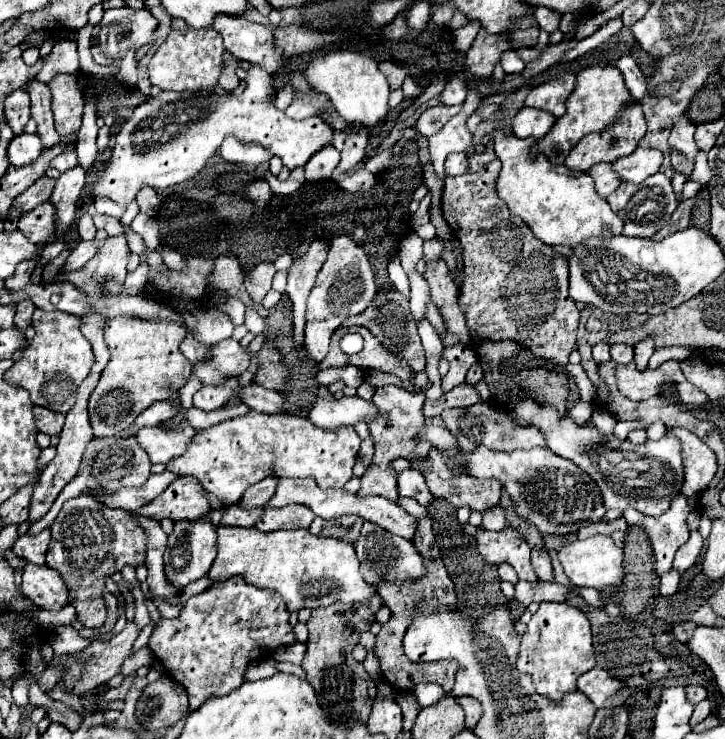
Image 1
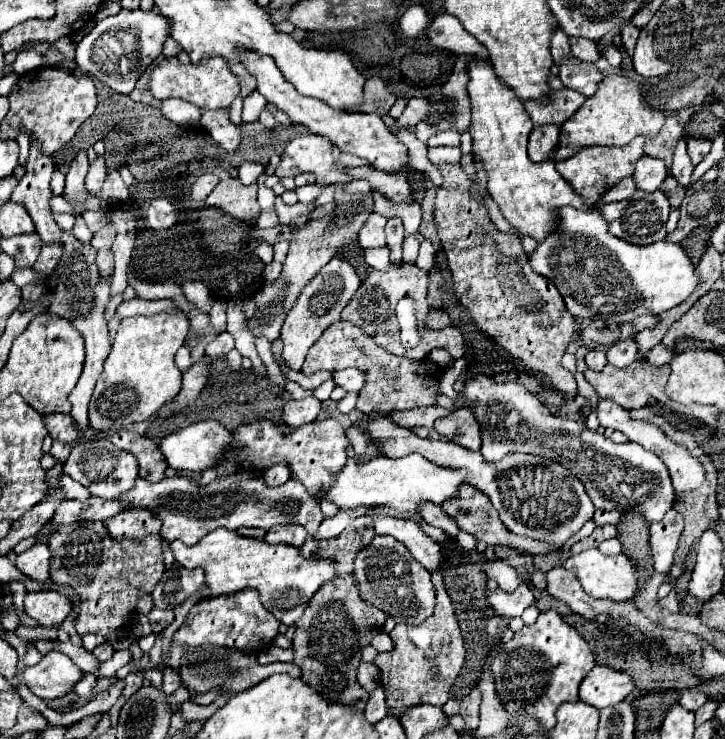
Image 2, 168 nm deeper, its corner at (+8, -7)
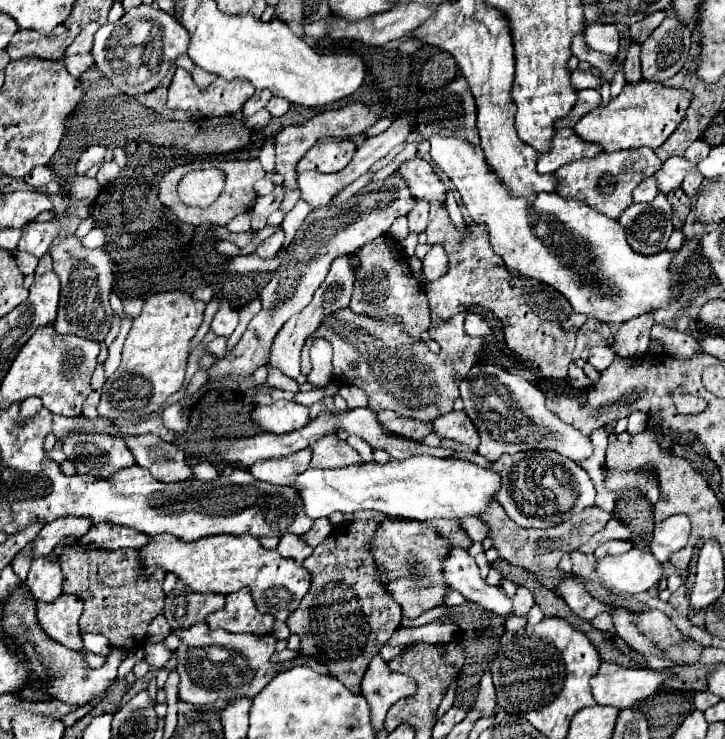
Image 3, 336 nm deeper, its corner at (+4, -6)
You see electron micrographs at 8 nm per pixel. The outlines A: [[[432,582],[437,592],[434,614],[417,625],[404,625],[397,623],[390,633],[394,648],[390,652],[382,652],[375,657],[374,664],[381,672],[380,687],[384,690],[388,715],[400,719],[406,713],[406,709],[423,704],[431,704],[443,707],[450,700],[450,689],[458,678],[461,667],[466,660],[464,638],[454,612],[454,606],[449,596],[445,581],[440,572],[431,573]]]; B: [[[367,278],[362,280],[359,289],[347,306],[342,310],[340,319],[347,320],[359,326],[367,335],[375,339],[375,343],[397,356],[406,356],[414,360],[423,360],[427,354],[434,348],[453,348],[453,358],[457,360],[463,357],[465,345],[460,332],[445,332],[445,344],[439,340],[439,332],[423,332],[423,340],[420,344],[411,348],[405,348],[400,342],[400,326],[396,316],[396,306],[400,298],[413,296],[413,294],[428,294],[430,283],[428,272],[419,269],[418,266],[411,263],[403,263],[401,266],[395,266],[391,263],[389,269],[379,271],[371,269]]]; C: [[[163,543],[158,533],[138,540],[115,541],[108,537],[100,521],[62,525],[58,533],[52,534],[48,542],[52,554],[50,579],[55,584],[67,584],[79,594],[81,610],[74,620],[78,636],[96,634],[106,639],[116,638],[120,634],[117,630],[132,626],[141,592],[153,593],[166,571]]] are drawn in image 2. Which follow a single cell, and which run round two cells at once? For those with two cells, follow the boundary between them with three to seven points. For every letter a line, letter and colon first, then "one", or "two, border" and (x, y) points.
A: one
B: one
C: one

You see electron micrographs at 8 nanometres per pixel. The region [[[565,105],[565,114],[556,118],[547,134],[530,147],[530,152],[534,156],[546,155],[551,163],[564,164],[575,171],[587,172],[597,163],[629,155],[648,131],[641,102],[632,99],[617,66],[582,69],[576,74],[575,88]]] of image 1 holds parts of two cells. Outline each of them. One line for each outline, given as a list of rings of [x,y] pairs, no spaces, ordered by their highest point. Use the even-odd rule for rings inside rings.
[[[600,65],[582,69],[576,74],[575,88],[565,103],[565,114],[556,118],[555,124],[547,134],[536,140],[534,146],[530,147],[530,152],[534,156],[546,155],[547,160],[553,164],[564,164],[565,158],[582,137],[591,132],[603,131],[603,128],[610,126],[618,119],[618,115],[627,106],[629,100],[632,100],[632,95],[629,94],[617,66]]]
[[[629,100],[627,106],[618,115],[618,119],[612,122],[610,126],[603,128],[603,131],[591,132],[582,137],[577,146],[571,149],[569,155],[565,158],[564,165],[575,171],[587,172],[591,166],[595,166],[597,163],[613,162],[615,159],[635,151],[646,131],[648,131],[647,124],[640,100]]]

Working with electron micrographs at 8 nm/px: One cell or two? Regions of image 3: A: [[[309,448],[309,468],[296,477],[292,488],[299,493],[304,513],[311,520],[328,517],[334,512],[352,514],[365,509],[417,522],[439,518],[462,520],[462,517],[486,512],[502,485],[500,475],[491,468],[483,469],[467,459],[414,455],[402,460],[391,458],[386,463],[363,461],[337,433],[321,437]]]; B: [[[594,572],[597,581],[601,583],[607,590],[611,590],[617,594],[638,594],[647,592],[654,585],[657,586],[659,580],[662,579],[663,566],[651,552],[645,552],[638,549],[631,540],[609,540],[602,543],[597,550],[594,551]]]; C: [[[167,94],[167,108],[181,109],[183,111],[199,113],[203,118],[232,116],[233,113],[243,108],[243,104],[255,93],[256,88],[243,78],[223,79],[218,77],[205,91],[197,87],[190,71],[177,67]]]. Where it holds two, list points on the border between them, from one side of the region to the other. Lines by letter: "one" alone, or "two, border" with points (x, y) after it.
A: two, border (362, 461), (339, 467), (309, 468)
B: two, border (634, 546), (619, 554), (607, 554), (596, 560)
C: one

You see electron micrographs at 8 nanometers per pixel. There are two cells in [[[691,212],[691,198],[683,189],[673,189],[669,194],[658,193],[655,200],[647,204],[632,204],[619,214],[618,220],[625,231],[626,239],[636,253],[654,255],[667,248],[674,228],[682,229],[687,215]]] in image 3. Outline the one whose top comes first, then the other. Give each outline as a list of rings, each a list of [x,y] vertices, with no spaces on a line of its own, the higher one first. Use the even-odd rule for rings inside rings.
[[[680,188],[673,189],[666,197],[674,211],[672,219],[674,228],[682,229],[687,215],[691,212],[691,198]]]
[[[663,193],[647,204],[632,204],[619,214],[626,239],[636,253],[654,255],[667,248],[674,211]]]

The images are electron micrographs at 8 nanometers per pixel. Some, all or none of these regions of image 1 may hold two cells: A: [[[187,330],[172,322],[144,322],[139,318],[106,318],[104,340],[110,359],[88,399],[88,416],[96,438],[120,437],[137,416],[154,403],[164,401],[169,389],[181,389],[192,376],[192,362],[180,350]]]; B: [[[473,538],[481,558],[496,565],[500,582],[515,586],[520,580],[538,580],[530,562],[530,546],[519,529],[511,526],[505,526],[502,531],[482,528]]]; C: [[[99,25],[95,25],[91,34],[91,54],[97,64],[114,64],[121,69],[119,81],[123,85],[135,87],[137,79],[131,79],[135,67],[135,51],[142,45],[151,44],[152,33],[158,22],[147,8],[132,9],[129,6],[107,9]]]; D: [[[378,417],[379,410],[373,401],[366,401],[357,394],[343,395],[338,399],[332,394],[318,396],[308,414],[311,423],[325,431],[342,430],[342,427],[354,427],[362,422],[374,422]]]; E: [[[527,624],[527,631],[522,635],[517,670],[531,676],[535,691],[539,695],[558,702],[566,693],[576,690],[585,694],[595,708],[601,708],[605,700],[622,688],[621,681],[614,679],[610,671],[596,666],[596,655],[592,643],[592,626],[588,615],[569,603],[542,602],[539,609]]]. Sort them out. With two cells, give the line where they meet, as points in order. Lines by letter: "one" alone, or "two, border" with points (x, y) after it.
A: one
B: two, border (497, 567), (502, 562), (507, 562), (520, 579)
C: one
D: one
E: two, border (595, 667), (586, 670), (576, 679), (575, 685), (577, 689)

